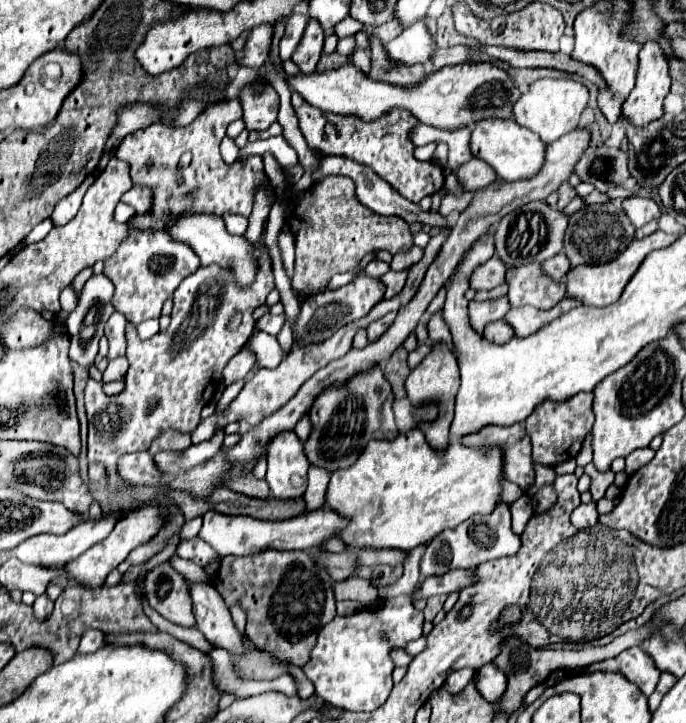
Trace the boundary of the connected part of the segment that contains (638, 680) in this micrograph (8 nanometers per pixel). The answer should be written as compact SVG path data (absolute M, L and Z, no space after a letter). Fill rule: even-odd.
M640 646L628 648L616 658L586 668L586 672L594 672L594 670L612 670L624 674L632 684L636 684L642 690L644 696L650 696L654 692L660 678L660 672L654 668L652 658L648 658L648 654Z

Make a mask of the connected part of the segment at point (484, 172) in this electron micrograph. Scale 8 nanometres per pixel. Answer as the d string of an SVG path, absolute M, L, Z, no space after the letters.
M472 158L466 164L462 164L454 174L458 176L460 186L468 192L482 190L494 182L494 170L478 158Z

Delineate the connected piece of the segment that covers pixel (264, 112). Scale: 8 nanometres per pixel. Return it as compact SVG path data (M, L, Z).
M246 84L240 92L240 102L244 108L244 124L252 130L268 130L272 122L276 122L280 100L276 90L268 84L262 94L252 92L252 84Z

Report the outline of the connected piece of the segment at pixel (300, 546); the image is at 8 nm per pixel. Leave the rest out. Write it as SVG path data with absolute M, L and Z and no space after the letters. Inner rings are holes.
M320 508L308 514L300 514L296 518L284 522L264 522L250 516L224 516L220 512L206 512L202 530L198 536L208 542L220 556L252 556L256 552L264 552L268 548L274 550L310 550L318 548L324 540L332 538L338 528L344 528L346 520L342 520L334 510Z

